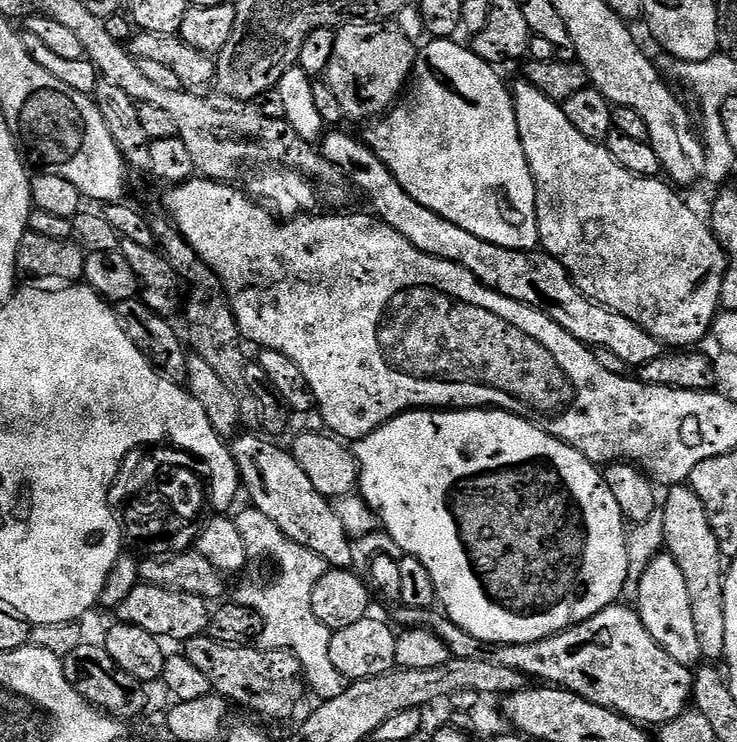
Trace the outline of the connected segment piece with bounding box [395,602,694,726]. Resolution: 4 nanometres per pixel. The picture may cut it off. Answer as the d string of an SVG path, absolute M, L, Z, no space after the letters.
M617 602L611 608L599 612L594 618L533 644L495 644L486 642L482 638L474 638L474 634L466 634L466 630L458 627L440 610L414 610L400 606L397 607L395 623L397 625L400 623L401 629L430 629L434 634L438 634L438 638L442 638L442 642L446 642L446 646L455 658L470 658L518 670L523 672L525 677L532 679L533 676L536 679L533 681L565 688L568 692L578 694L598 706L619 712L620 715L635 720L641 726L668 724L689 707L692 700L693 673L686 666L682 666L682 662L674 662L674 658L670 658L670 654L666 654L666 650L662 650L662 646L654 642L650 630L646 630L635 607L623 608L622 605L623 603Z

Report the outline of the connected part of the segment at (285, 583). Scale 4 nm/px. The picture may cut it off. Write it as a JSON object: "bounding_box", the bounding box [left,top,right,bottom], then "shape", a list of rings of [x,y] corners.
{"bounding_box":[234,506,349,694],"shape":[[[248,506],[246,510],[235,513],[234,519],[238,526],[238,534],[246,542],[246,546],[253,553],[260,556],[269,556],[276,563],[276,577],[269,584],[256,584],[253,588],[240,588],[234,596],[235,603],[250,606],[258,613],[264,623],[260,635],[259,647],[269,652],[290,652],[298,658],[304,667],[307,677],[316,676],[316,684],[325,688],[325,693],[335,694],[346,690],[349,686],[348,679],[338,670],[334,670],[334,662],[330,662],[330,638],[332,629],[322,626],[318,618],[314,618],[312,609],[312,595],[314,586],[318,586],[318,578],[328,572],[329,566],[318,554],[306,550],[306,546],[298,546],[262,510]]]}

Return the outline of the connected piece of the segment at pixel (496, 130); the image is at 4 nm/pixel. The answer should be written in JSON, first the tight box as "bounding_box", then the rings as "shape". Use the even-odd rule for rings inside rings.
{"bounding_box":[363,38,540,252],"shape":[[[432,38],[429,44],[422,48],[422,58],[417,59],[414,69],[414,83],[407,93],[403,102],[397,103],[387,114],[379,117],[371,125],[368,133],[363,133],[364,143],[386,162],[390,174],[398,178],[402,190],[414,198],[414,202],[422,202],[426,210],[434,210],[446,222],[454,222],[454,226],[462,226],[462,230],[470,230],[477,238],[482,238],[486,242],[494,242],[494,246],[503,248],[513,248],[523,252],[535,249],[540,244],[540,231],[538,230],[538,214],[536,213],[536,183],[530,174],[530,166],[526,162],[526,154],[522,150],[522,138],[518,134],[518,118],[516,117],[516,102],[512,98],[509,85],[504,85],[504,80],[499,76],[497,69],[493,65],[482,62],[478,54],[474,54],[471,47],[455,44],[457,41],[452,38]]]}

